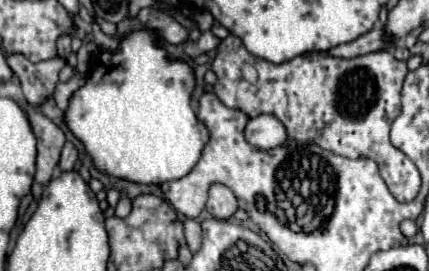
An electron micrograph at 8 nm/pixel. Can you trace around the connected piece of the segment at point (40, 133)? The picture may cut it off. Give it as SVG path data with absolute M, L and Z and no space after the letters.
M22 105L32 131L38 139L38 159L36 159L36 181L46 185L54 173L54 167L58 165L62 145L66 141L64 131L54 125L44 113L36 111L32 105Z

